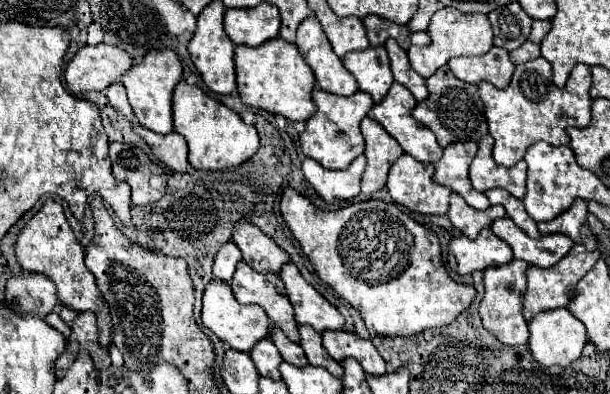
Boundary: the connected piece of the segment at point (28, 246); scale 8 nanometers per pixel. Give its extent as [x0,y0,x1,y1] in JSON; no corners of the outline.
[16,198,112,348]

